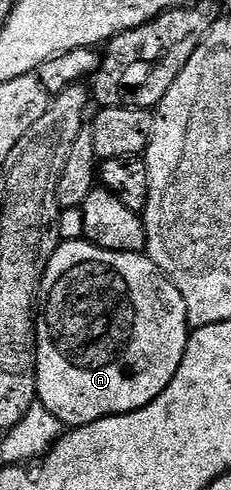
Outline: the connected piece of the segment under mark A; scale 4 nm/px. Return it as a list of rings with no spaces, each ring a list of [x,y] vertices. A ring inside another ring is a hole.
[[[65,239],[56,249],[54,258],[50,258],[50,266],[44,275],[42,289],[42,319],[38,324],[36,338],[36,395],[39,403],[43,404],[54,418],[58,418],[61,425],[79,426],[98,422],[107,416],[121,416],[127,412],[137,412],[146,407],[178,374],[178,366],[182,366],[182,358],[186,354],[190,329],[188,327],[188,315],[186,314],[186,302],[182,302],[182,294],[168,281],[168,275],[159,268],[147,254],[139,252],[111,252],[97,244],[89,244],[87,239]]]

